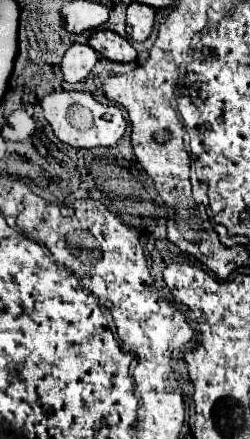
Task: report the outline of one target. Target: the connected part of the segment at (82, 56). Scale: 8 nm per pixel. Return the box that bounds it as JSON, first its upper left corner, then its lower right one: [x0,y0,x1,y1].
[62,43,98,83]

